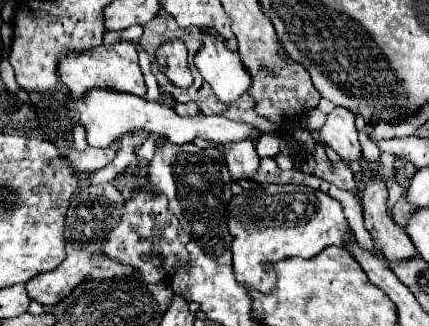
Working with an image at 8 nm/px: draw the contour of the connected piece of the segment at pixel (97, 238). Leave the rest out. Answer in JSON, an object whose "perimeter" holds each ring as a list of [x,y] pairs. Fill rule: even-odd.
{"perimeter":[[[100,184],[100,186],[88,186],[72,196],[68,214],[66,214],[66,260],[52,272],[44,272],[34,276],[26,284],[26,292],[30,300],[42,304],[42,306],[54,306],[64,296],[68,296],[78,284],[94,278],[114,278],[114,276],[128,276],[132,274],[132,266],[118,264],[114,260],[104,258],[102,246],[104,238],[108,234],[108,228],[116,224],[116,218],[120,218],[120,206],[124,206],[122,194],[112,184]]]}

